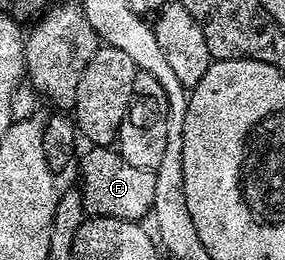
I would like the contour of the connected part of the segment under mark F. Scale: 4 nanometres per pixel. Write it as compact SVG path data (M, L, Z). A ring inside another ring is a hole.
M91 145L86 148L88 151L82 152L81 158L78 160L77 167L79 165L79 184L77 184L77 190L83 197L83 210L88 216L94 217L100 215L101 217L113 217L114 219L130 219L132 221L142 220L142 215L145 217L151 215L151 206L153 205L153 188L157 185L157 177L155 172L149 169L137 169L137 165L129 165L129 161L125 161L125 157L119 155L118 150L112 149L107 145Z

